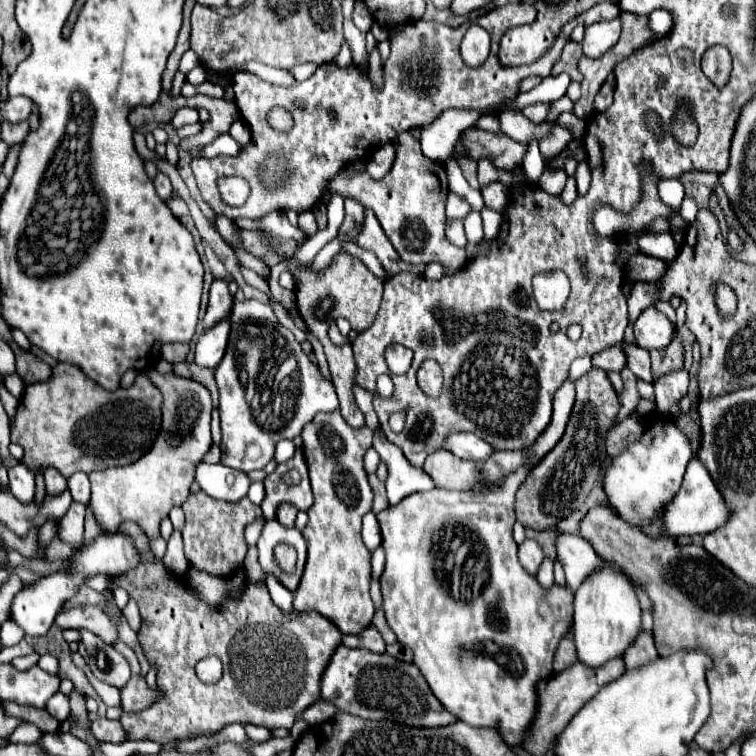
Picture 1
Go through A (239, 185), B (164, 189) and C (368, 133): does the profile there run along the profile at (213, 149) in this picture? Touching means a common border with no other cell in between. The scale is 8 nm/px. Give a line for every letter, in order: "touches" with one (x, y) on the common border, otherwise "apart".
A: apart
B: apart
C: touches (223, 154)

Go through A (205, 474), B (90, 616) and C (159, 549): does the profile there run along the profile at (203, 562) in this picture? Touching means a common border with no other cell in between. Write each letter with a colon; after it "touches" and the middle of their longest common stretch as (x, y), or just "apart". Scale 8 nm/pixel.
A: touches (220, 499)
B: apart
C: apart

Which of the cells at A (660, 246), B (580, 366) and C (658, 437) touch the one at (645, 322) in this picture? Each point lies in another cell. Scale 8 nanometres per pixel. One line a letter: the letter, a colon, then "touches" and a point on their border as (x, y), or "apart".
A: apart
B: apart
C: apart

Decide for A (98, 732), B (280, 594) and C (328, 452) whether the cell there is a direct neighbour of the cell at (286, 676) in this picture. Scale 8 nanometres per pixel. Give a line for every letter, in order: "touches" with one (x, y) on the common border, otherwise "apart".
A: touches (122, 728)
B: touches (280, 607)
C: touches (322, 615)

